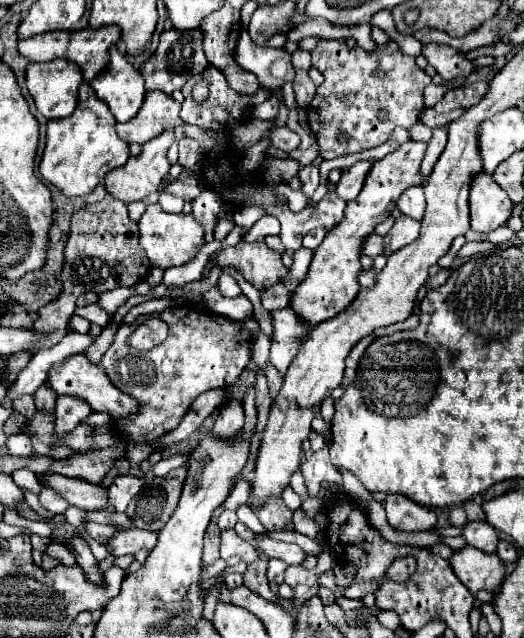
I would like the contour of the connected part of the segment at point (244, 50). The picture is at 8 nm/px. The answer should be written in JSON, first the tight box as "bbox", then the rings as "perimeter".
{"bbox":[235,29,295,91],"perimeter":[[[241,29],[237,49],[235,49],[237,63],[257,75],[263,89],[271,91],[275,87],[293,81],[295,69],[291,65],[291,53],[287,49],[273,49],[273,47],[259,47],[253,45],[247,37],[247,29]]]}

